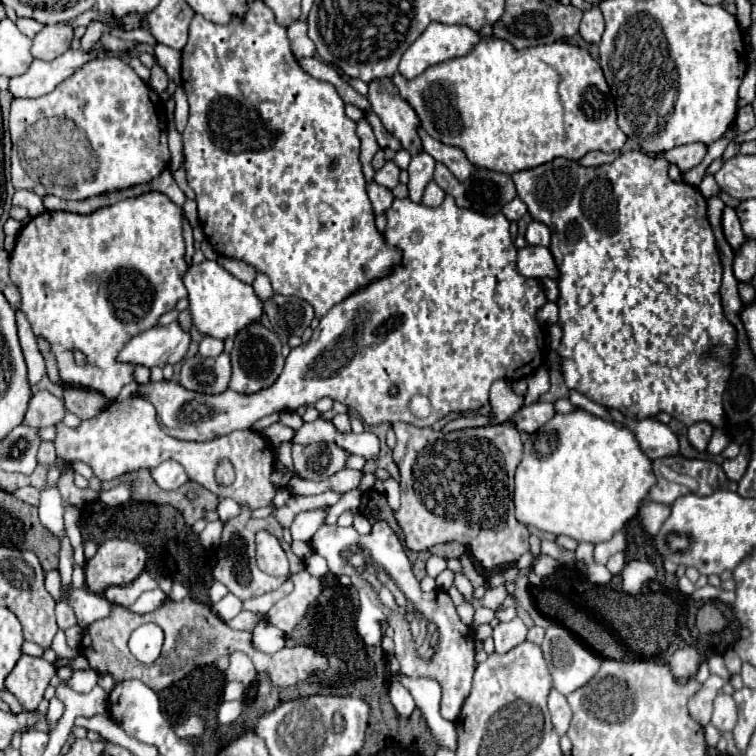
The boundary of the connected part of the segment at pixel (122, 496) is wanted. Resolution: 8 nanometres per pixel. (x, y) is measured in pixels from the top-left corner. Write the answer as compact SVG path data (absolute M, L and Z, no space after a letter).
M120 483L120 485L116 485L114 489L100 493L100 501L106 503L106 505L110 505L110 507L122 505L122 503L126 503L130 497L132 497L132 483Z

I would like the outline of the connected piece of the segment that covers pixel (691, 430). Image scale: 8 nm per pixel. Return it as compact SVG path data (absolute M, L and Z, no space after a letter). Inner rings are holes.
M706 421L704 423L694 423L692 427L688 427L688 441L690 441L690 445L694 449L698 449L698 451L706 451L708 441L712 437L712 431L714 431L714 427L710 423L706 423Z

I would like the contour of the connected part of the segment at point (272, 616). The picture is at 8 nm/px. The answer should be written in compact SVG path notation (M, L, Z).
M308 571L288 575L288 579L294 583L294 591L288 597L280 599L268 613L268 621L284 633L290 633L292 627L300 623L300 619L308 613L308 607L316 603L322 591L320 579L312 577Z

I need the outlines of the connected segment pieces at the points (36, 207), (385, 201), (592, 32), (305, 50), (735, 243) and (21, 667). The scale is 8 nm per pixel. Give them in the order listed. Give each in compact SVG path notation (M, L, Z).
M16 191L14 199L12 199L12 205L20 205L20 207L28 209L30 217L42 215L46 211L46 207L42 203L42 197L36 195L36 193L32 193L32 191Z
M374 181L368 185L368 195L370 195L372 207L374 207L376 213L384 213L392 205L392 201L394 201L392 191L382 187L382 185L378 185L378 183L374 183Z
M592 7L590 11L584 13L582 23L580 23L580 35L586 43L600 43L604 31L604 17L598 7Z
M296 21L292 27L286 29L288 31L288 39L290 39L290 47L292 47L292 55L296 59L302 57L312 57L314 55L314 45L312 39L308 37L308 23L306 21Z
M726 207L724 209L724 217L722 217L722 227L724 227L724 235L726 235L726 241L730 243L730 247L734 251L738 251L742 247L742 243L746 241L744 233L742 233L742 227L740 227L740 221L736 217L736 211L732 207Z
M22 655L6 679L6 689L22 703L26 711L36 711L54 675L56 671L52 663L44 661L42 657Z

